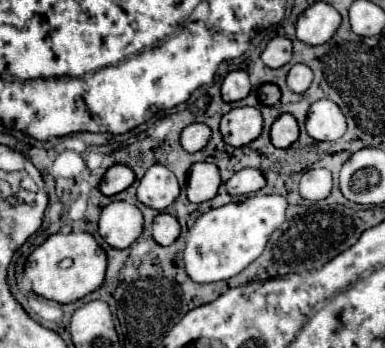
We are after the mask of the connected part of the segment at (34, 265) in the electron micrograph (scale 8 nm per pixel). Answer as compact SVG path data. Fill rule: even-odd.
M70 232L70 234L54 234L44 244L40 244L26 262L26 276L32 282L32 290L48 300L68 304L84 298L86 294L98 290L104 282L106 274L106 252L100 248L96 238L88 232ZM72 258L74 266L64 270L60 268L60 260Z

